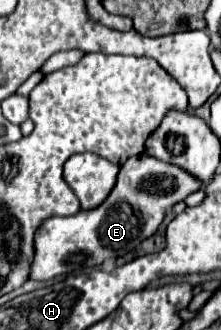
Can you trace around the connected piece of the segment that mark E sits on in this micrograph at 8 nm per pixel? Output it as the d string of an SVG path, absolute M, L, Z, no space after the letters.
M137 155L135 159L127 159L119 171L115 189L95 211L79 211L73 217L49 217L41 223L33 241L35 257L29 277L49 281L59 275L87 271L87 261L89 269L95 269L105 259L133 251L157 231L167 209L201 187L203 183L199 183L199 179L191 179L191 175L179 171L179 167L171 167L155 157Z

